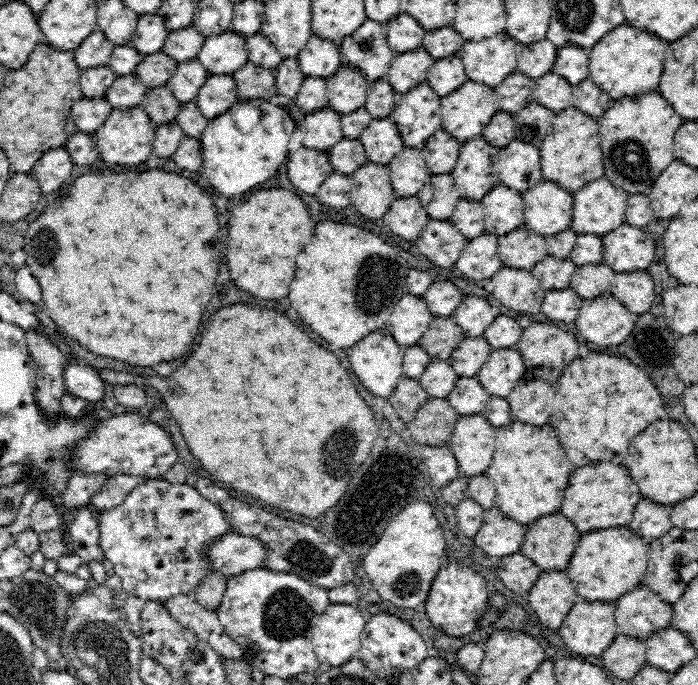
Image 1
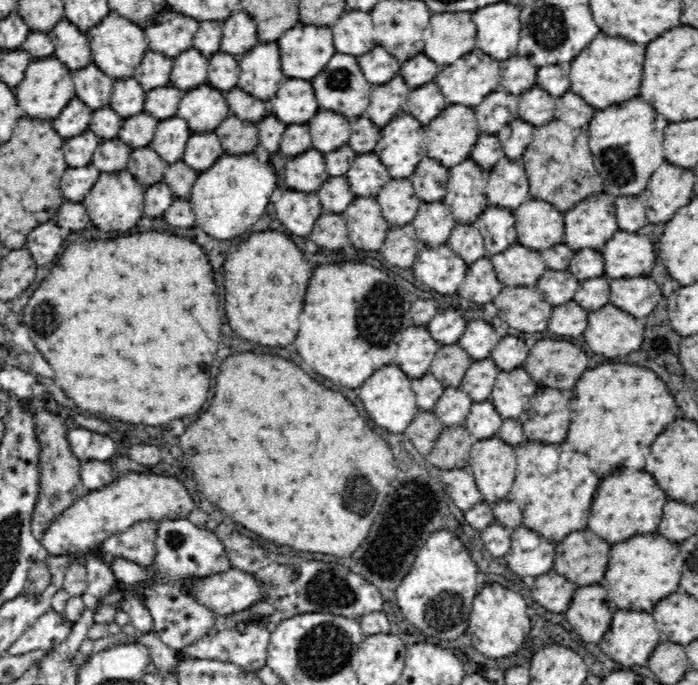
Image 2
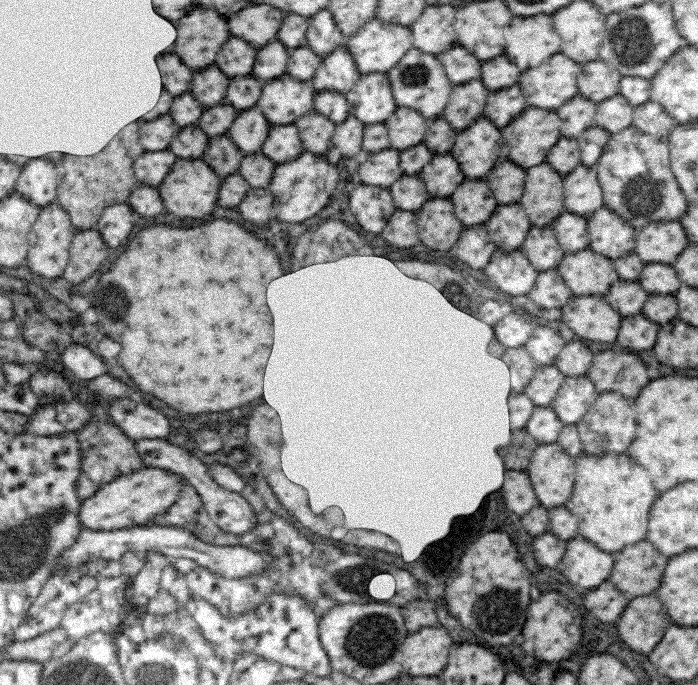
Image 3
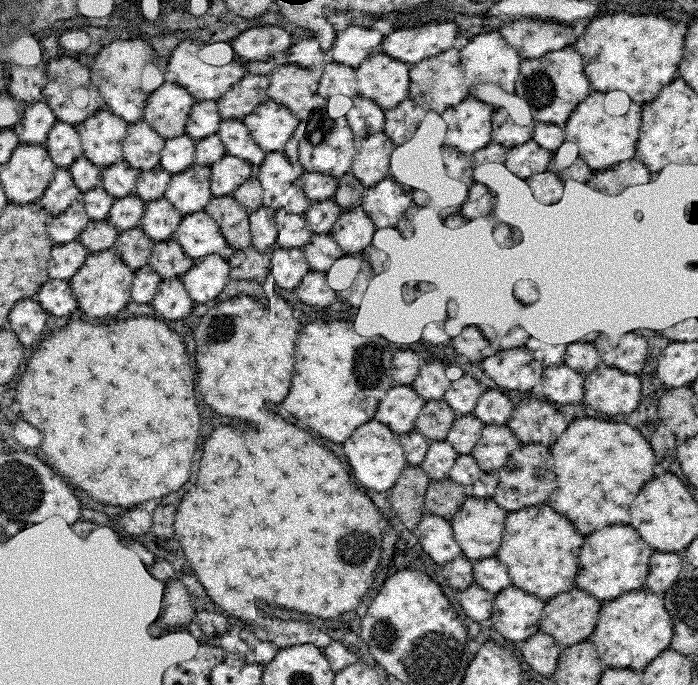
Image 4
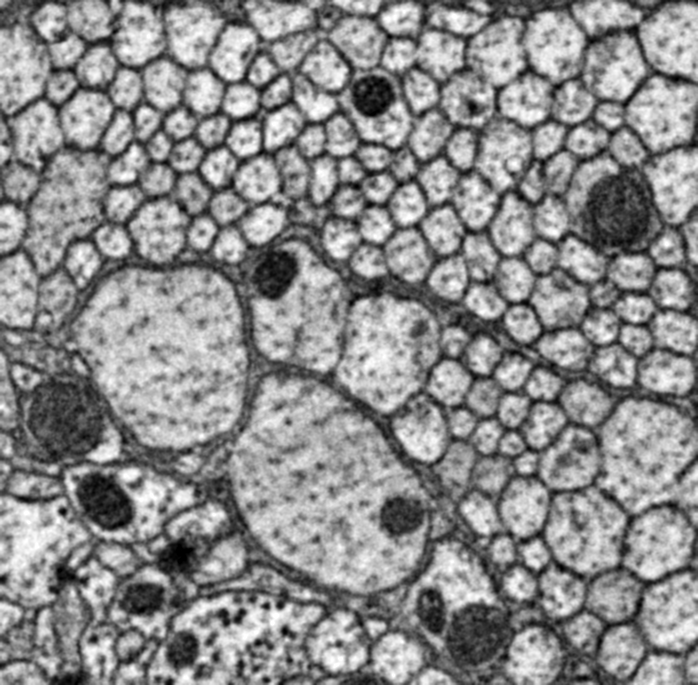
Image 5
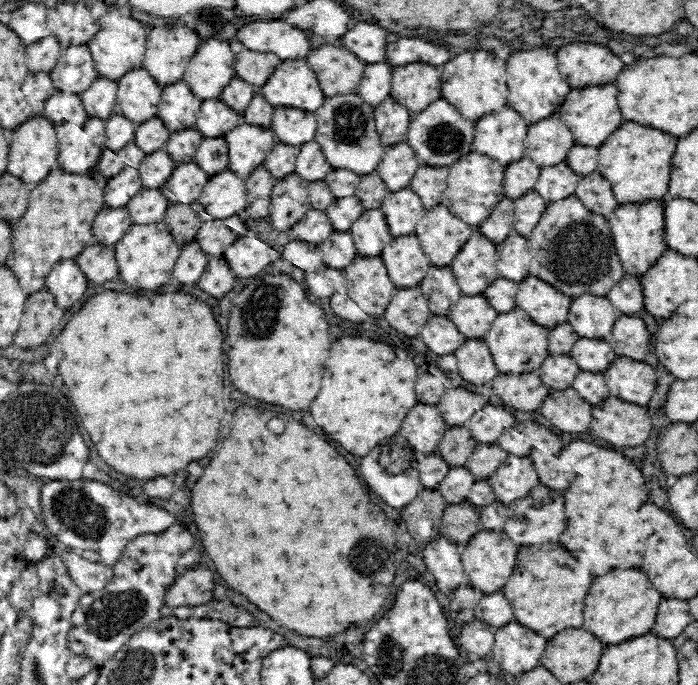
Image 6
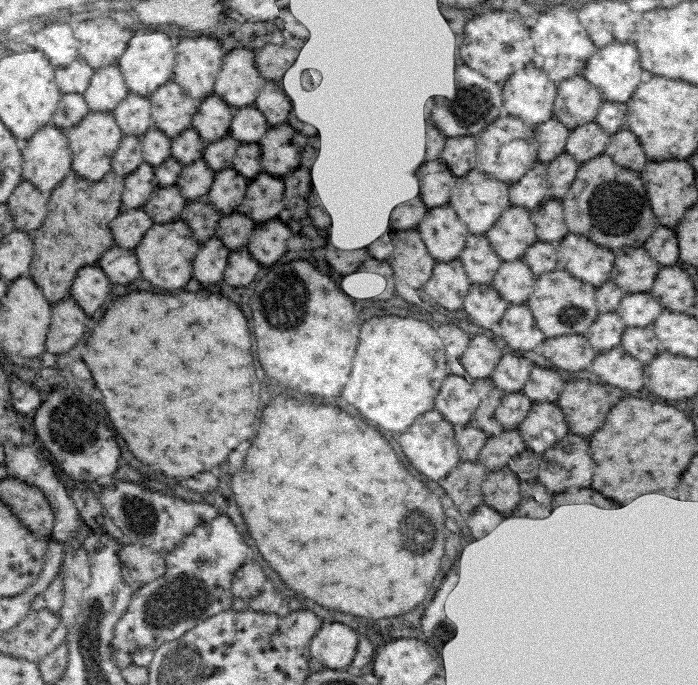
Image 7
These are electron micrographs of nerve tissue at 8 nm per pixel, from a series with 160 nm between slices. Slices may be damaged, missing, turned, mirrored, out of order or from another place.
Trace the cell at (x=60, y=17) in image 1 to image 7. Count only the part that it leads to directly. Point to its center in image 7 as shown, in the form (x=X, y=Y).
(x=93, y=143)

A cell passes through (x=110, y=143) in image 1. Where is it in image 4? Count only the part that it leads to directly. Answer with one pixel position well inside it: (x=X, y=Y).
(x=103, y=286)

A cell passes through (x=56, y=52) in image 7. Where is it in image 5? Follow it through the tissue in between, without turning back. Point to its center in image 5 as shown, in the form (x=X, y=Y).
(x=50, y=20)

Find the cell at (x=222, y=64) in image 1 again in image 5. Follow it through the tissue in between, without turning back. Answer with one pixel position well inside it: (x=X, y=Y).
(x=245, y=139)

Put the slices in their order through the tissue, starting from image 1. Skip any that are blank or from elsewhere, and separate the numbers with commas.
1, 2, 3, 4, 5, 6, 7

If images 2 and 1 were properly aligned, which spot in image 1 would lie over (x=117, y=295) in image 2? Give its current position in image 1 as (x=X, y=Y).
(x=119, y=238)

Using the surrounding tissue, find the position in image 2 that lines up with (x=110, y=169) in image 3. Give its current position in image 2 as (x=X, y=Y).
(x=37, y=194)

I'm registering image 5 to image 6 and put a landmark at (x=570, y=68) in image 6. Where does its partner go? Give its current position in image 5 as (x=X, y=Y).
(x=593, y=29)

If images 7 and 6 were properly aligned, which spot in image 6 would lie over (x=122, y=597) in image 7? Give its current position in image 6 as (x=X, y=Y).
(x=73, y=602)

